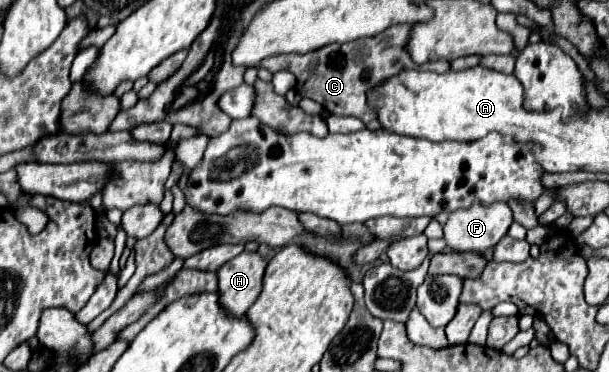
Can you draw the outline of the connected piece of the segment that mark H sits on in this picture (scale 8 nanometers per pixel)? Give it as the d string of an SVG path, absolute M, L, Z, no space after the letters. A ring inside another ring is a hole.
M243 252L241 256L225 262L217 270L219 278L219 304L225 314L241 318L261 292L261 278L267 262L257 252Z

